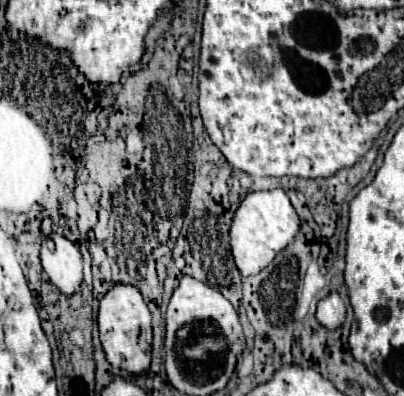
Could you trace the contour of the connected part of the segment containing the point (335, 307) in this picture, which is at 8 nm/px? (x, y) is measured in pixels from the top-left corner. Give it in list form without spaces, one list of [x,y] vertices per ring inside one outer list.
[[[330,293],[326,299],[318,303],[316,319],[326,327],[326,329],[338,329],[344,319],[346,319],[346,309],[338,293]]]

